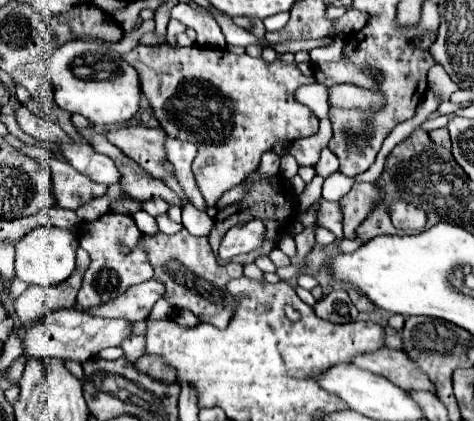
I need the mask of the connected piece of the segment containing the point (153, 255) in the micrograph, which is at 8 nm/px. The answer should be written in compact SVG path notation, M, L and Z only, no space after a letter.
M186 229L174 233L174 235L144 235L140 239L140 247L146 251L148 261L154 269L154 279L164 283L166 293L164 299L174 309L188 309L196 317L200 317L204 323L212 323L220 329L224 329L236 309L234 297L226 291L226 283L232 279L238 279L242 275L240 263L228 263L220 265L210 249L208 237L194 237Z

